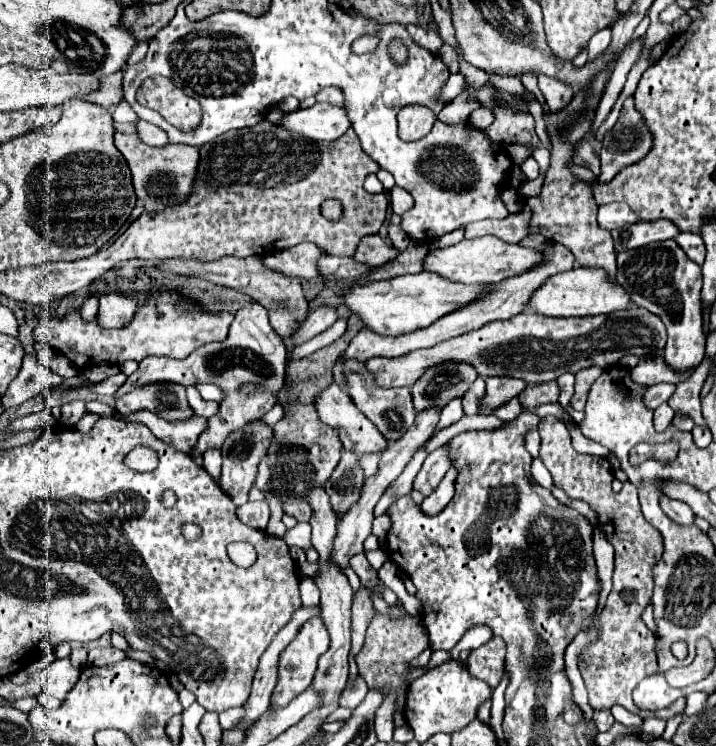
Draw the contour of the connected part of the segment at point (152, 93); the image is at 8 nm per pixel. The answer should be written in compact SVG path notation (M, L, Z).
M164 76L146 78L136 92L136 100L146 108L156 110L180 130L192 130L196 124L200 124L200 104L194 98L188 98Z

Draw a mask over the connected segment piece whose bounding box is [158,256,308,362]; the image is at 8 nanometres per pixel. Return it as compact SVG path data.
M224 256L220 260L214 260L214 262L164 260L164 262L158 264L158 268L166 270L166 272L174 272L174 274L198 276L198 278L210 280L214 284L222 284L222 286L234 288L238 292L244 292L252 300L260 302L268 310L272 330L276 330L276 334L280 334L280 338L284 338L284 344L288 346L288 362L290 362L290 354L292 354L292 348L294 348L292 336L298 332L298 328L302 326L302 322L308 318L308 302L304 298L300 278L284 278L282 274L276 274L276 272L268 270L266 266L262 266L262 262L260 262L258 256L248 256L248 258Z

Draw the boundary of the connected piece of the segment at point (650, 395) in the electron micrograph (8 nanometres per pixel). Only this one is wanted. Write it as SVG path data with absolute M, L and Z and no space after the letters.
M656 384L656 386L650 386L644 392L644 402L648 402L648 406L652 406L652 408L658 408L662 402L666 402L672 396L674 390L676 390L674 384Z

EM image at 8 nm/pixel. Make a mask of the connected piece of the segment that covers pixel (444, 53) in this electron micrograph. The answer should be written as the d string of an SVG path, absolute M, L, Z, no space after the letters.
M444 44L444 46L440 48L438 56L442 58L442 62L448 66L448 70L450 70L452 74L458 72L458 68L460 68L460 56L458 56L458 52L456 52L450 44Z

